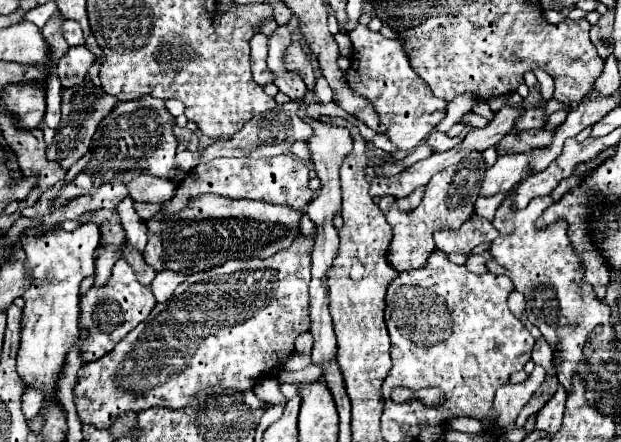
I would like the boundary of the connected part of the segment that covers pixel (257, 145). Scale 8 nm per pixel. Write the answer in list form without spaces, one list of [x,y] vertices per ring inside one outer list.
[[[290,101],[290,103],[284,103],[284,105],[276,105],[270,111],[258,113],[234,137],[218,139],[210,147],[206,147],[200,161],[208,163],[208,161],[212,161],[216,157],[252,157],[252,159],[264,159],[264,157],[274,157],[274,155],[282,155],[282,153],[290,151],[290,147],[296,141],[308,143],[308,137],[312,137],[312,127],[298,117],[298,107],[300,107],[300,103]]]

